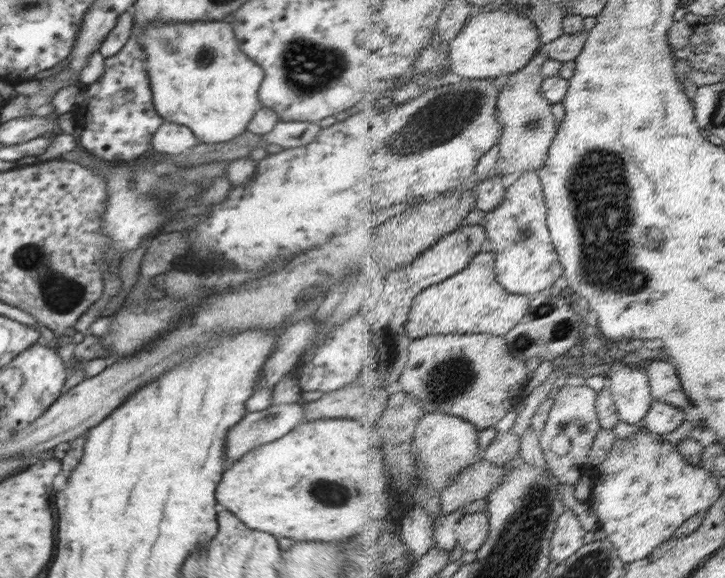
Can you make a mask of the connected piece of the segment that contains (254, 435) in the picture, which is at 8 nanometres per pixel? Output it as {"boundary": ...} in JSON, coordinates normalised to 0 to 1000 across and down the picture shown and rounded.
{"boundary":[[[411,697],[375,701],[356,713],[339,715],[312,751],[309,787],[313,808],[348,775],[394,753],[418,728],[419,704]]]}

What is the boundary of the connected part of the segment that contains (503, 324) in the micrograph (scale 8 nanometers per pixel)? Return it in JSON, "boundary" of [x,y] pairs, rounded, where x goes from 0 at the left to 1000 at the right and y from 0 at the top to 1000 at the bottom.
{"boundary":[[[683,433],[662,436],[634,474],[588,498],[574,514],[560,567],[571,588],[599,576],[699,580],[728,543],[735,517],[732,510],[703,505],[695,497],[687,481]]]}

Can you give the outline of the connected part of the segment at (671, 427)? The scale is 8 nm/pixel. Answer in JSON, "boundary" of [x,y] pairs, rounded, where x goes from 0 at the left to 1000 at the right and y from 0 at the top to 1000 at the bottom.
{"boundary":[[[905,692],[886,734],[909,753],[919,753],[935,744],[945,730],[943,706],[919,694]]]}

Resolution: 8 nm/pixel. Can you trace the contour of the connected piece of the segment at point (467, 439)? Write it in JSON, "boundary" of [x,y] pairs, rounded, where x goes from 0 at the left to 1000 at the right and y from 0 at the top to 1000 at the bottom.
{"boundary":[[[610,711],[586,715],[572,756],[574,798],[581,813],[581,825],[577,829],[588,830],[590,848],[610,858],[615,839],[626,836],[629,824],[634,822],[640,811],[665,796],[659,761],[662,761],[662,742],[654,728]]]}

